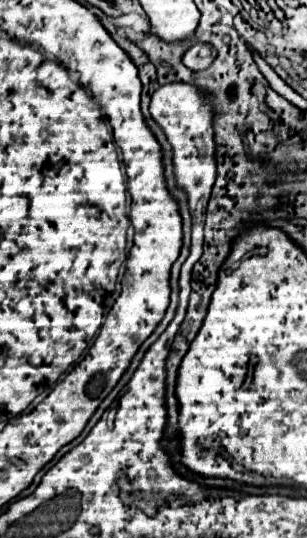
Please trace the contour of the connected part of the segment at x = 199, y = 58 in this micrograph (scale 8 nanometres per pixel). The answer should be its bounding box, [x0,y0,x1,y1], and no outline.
[183,42,217,72]

